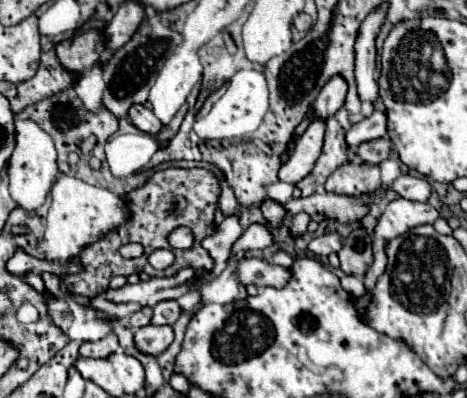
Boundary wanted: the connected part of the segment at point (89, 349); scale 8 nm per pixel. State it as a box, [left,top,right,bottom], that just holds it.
[79,332,119,358]

